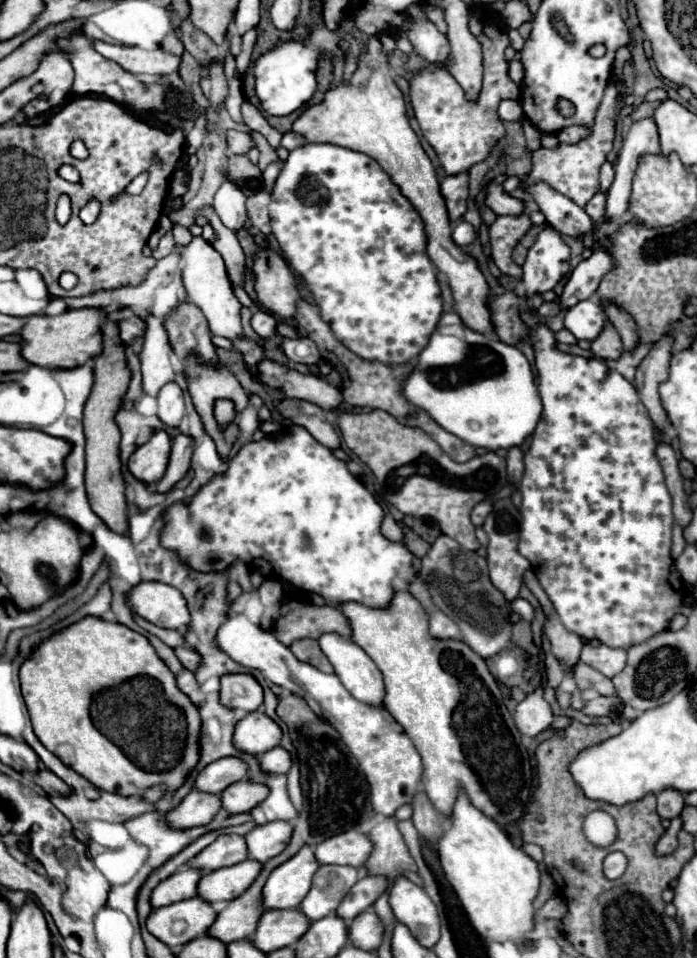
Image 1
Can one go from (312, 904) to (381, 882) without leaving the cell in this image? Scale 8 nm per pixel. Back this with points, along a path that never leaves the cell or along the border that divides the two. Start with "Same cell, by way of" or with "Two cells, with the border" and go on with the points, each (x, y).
Two cells, with the border (336, 913), (341, 901), (343, 901), (351, 887), (357, 883), (362, 875)

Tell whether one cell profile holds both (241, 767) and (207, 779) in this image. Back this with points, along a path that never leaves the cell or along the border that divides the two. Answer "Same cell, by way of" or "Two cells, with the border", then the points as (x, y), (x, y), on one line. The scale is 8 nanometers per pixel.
Same cell, by way of (222, 769)

